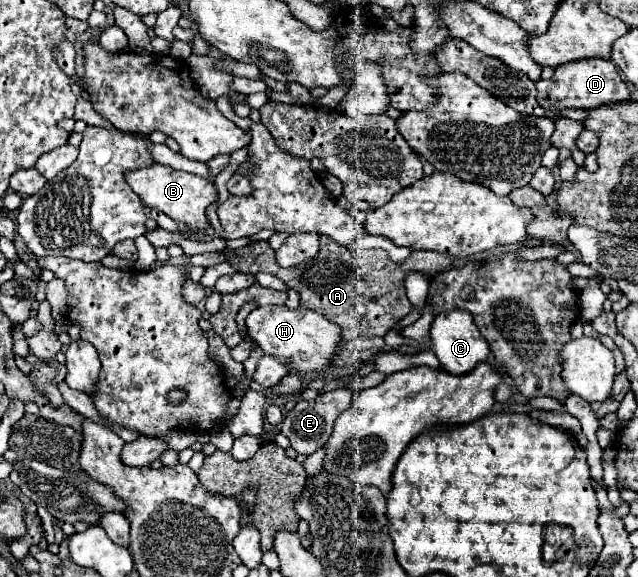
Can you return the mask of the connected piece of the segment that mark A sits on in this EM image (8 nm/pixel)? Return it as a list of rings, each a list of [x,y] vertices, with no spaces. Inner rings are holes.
[[[326,235],[314,259],[288,269],[276,263],[274,249],[270,247],[268,241],[250,243],[236,251],[224,253],[240,273],[264,271],[276,275],[288,289],[300,293],[300,307],[312,309],[342,327],[343,344],[338,354],[334,356],[334,367],[368,363],[374,355],[382,351],[384,333],[390,331],[412,309],[404,287],[404,279],[408,273],[418,271],[424,275],[436,275],[448,271],[450,265],[456,263],[454,257],[442,257],[440,253],[434,251],[412,251],[406,261],[394,263],[382,249],[366,249],[354,253],[352,249],[338,245],[332,237]]]

